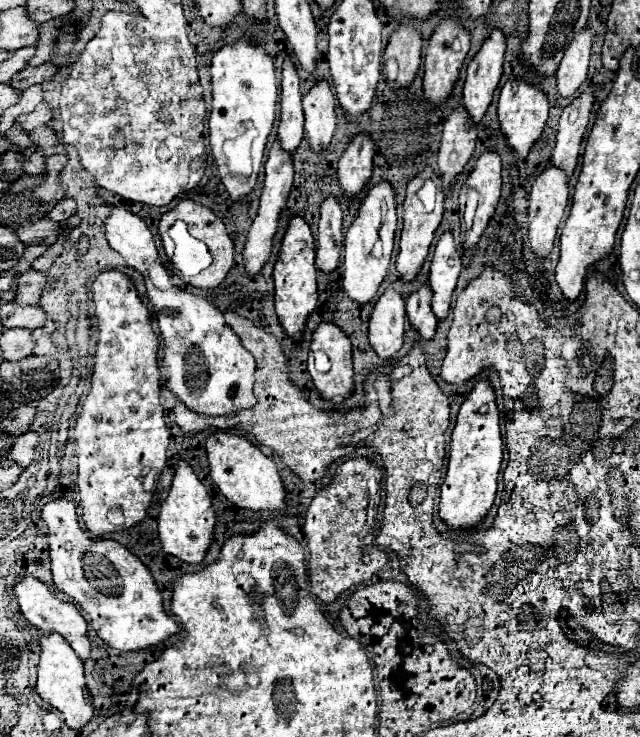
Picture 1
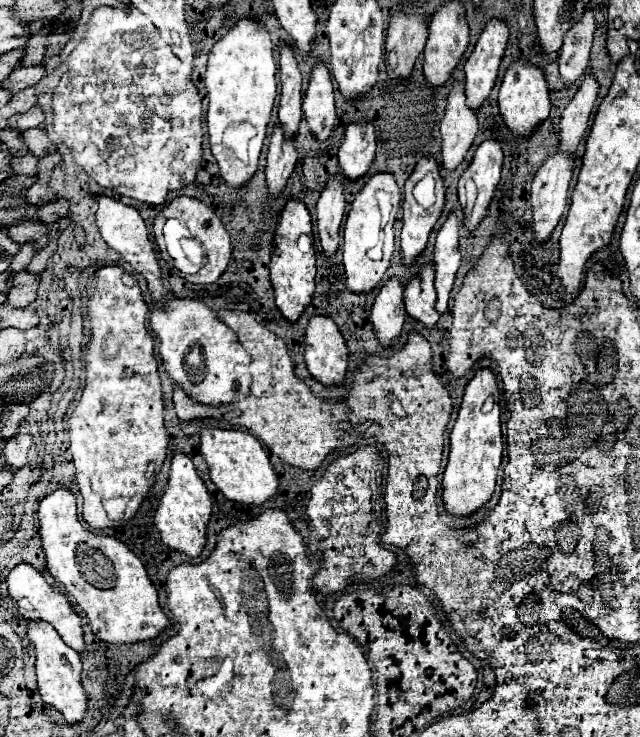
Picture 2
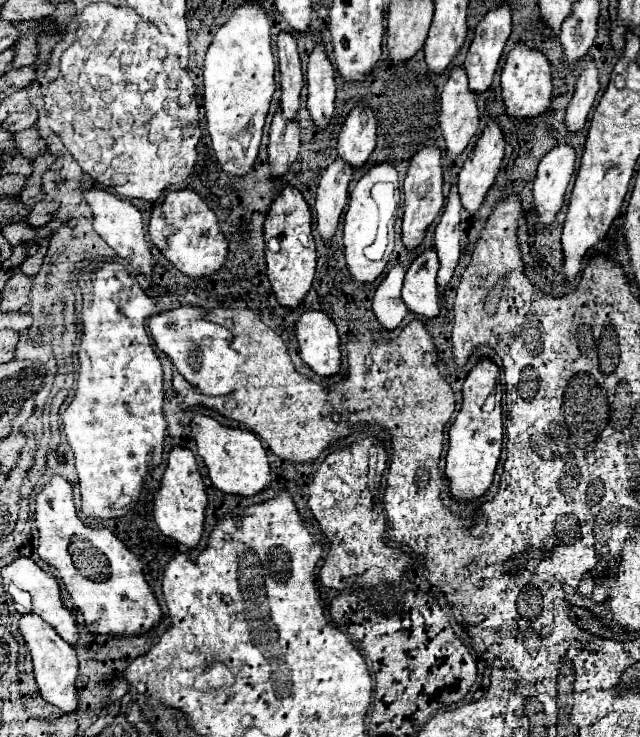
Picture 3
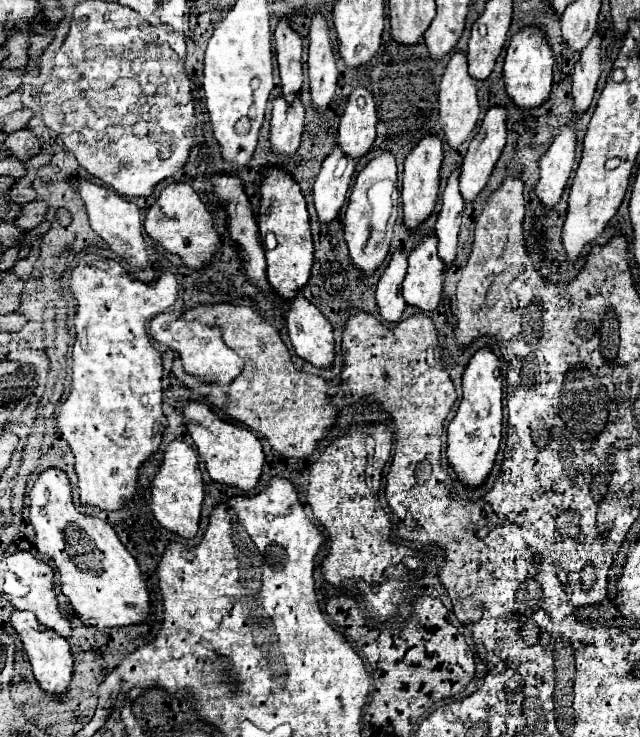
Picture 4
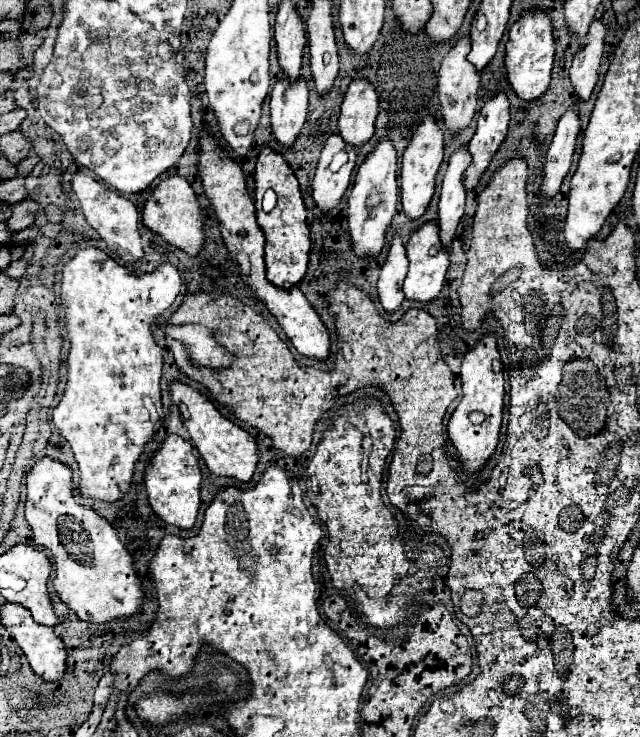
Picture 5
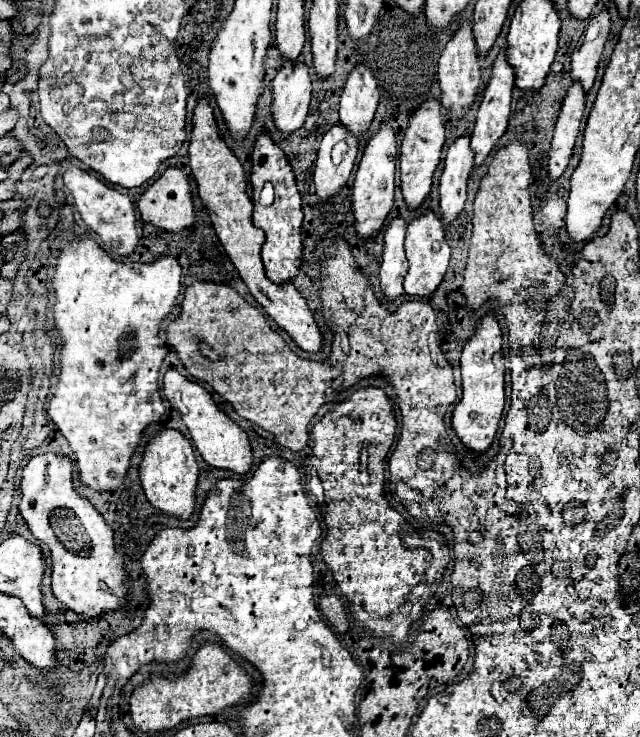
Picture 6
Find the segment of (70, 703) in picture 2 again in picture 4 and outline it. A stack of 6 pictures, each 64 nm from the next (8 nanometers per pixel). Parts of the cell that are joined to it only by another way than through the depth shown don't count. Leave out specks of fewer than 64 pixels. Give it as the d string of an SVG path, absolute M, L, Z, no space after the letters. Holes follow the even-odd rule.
M14 610L12 626L14 626L14 630L18 632L18 636L20 636L22 644L24 644L24 650L26 650L26 654L30 658L30 664L32 664L32 670L34 670L34 678L40 684L40 688L46 694L52 694L52 696L66 694L70 678L72 678L72 672L74 672L74 658L72 658L68 640L58 636L54 630L44 628L36 620L36 614L32 614L32 612Z

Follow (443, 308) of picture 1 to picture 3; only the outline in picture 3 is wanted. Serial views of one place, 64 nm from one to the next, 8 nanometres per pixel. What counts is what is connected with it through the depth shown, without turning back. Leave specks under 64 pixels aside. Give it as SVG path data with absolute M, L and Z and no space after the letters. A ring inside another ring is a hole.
M452 186L450 196L446 200L446 210L436 226L436 240L434 240L434 250L440 258L440 270L436 278L440 294L450 284L454 268L458 266L460 260L460 214L462 214L462 204L460 198L456 196L456 186Z

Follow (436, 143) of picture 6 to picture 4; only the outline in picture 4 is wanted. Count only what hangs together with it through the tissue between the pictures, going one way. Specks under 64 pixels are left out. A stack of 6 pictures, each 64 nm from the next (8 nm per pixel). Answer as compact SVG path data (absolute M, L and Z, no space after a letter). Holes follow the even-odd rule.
M426 136L418 146L406 156L404 176L402 176L402 208L404 224L408 232L416 232L418 226L432 216L440 190L440 166L442 166L442 142L436 136Z

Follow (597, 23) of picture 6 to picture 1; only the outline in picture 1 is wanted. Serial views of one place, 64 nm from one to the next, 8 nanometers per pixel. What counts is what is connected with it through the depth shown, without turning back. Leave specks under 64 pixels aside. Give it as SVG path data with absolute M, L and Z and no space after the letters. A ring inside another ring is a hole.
M586 90L576 100L572 100L560 116L556 146L550 158L550 166L564 170L568 178L572 176L576 162L578 162L580 144L582 144L582 138L584 138L584 132L590 120L592 104L594 104L592 90Z

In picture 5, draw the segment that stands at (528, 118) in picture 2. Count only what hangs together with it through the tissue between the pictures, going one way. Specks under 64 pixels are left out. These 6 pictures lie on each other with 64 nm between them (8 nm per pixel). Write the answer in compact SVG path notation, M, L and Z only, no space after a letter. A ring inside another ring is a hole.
M542 10L524 12L522 18L510 28L506 42L506 76L510 88L518 98L532 102L538 100L550 86L550 74L554 64L554 36L550 16Z

